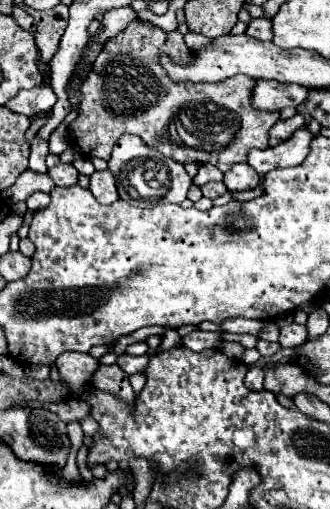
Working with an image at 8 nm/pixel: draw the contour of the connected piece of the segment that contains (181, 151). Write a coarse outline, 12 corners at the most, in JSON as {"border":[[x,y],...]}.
{"border":[[132,20],[80,86],[68,126],[108,160],[136,134],[176,162],[226,172],[268,148],[278,112],[250,76],[172,84],[180,30]]}

